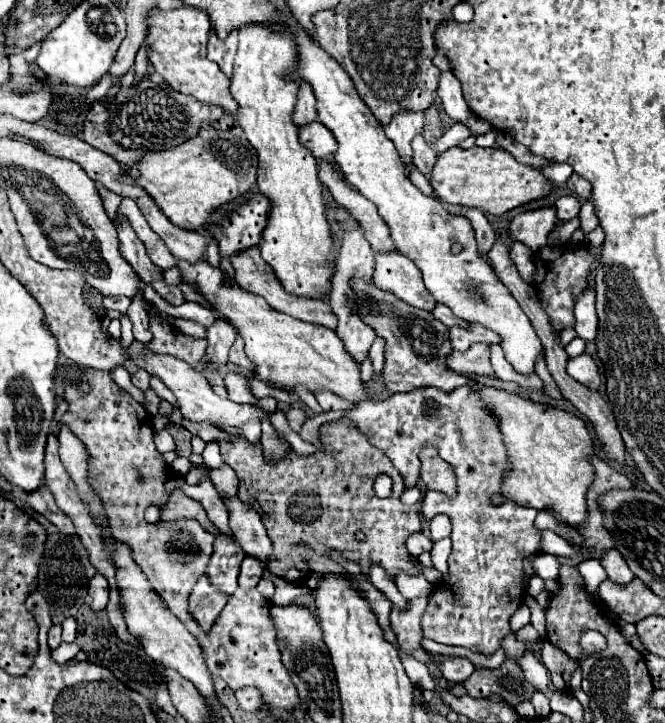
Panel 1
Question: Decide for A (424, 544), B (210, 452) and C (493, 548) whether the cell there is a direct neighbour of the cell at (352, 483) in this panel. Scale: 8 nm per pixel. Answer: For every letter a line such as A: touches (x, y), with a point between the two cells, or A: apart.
A: touches (406, 542)
B: touches (219, 452)
C: touches (378, 448)

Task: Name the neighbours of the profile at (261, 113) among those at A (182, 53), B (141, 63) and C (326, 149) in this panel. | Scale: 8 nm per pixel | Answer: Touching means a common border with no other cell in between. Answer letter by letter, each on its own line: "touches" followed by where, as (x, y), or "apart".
A: touches (232, 96)
B: apart
C: touches (304, 146)

